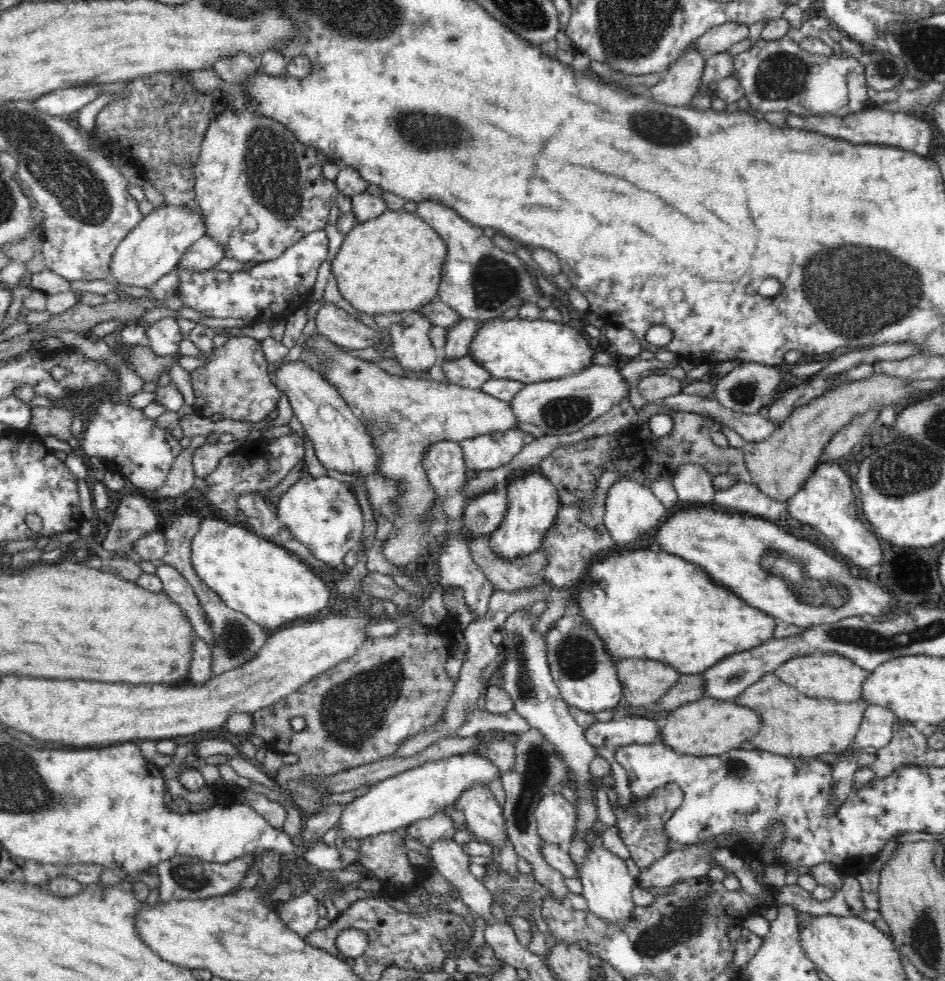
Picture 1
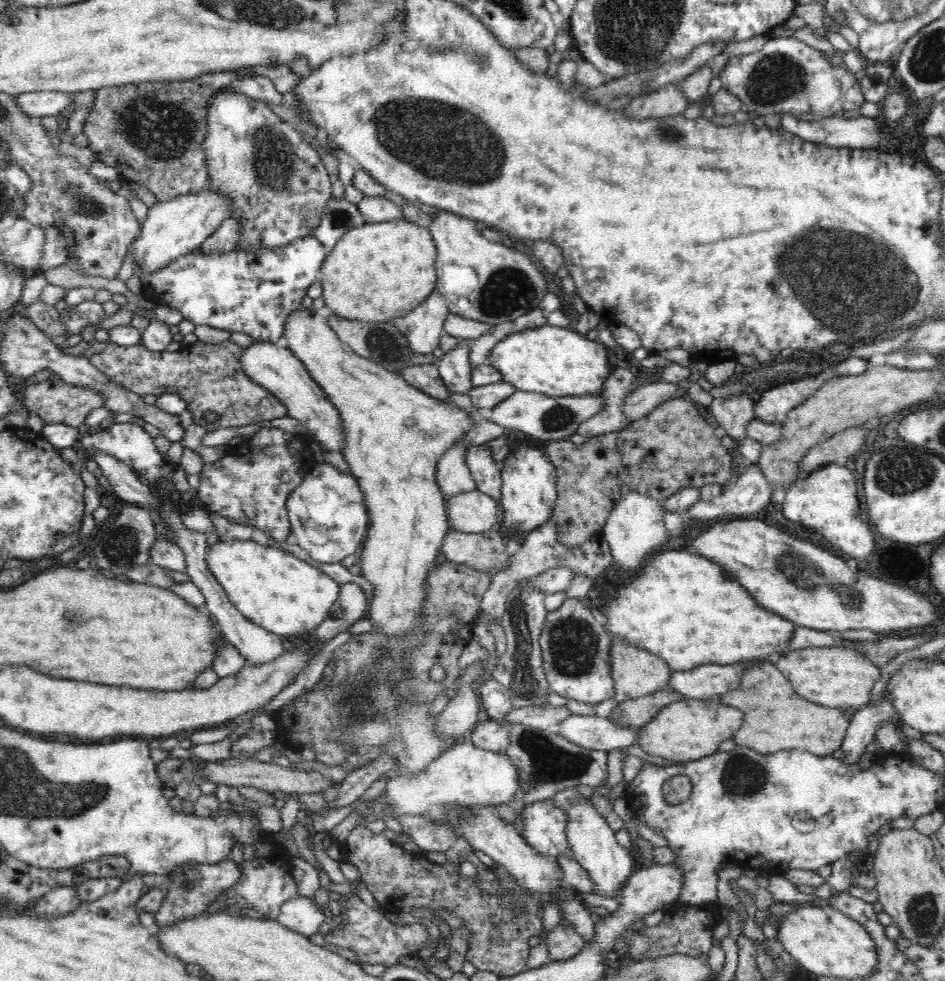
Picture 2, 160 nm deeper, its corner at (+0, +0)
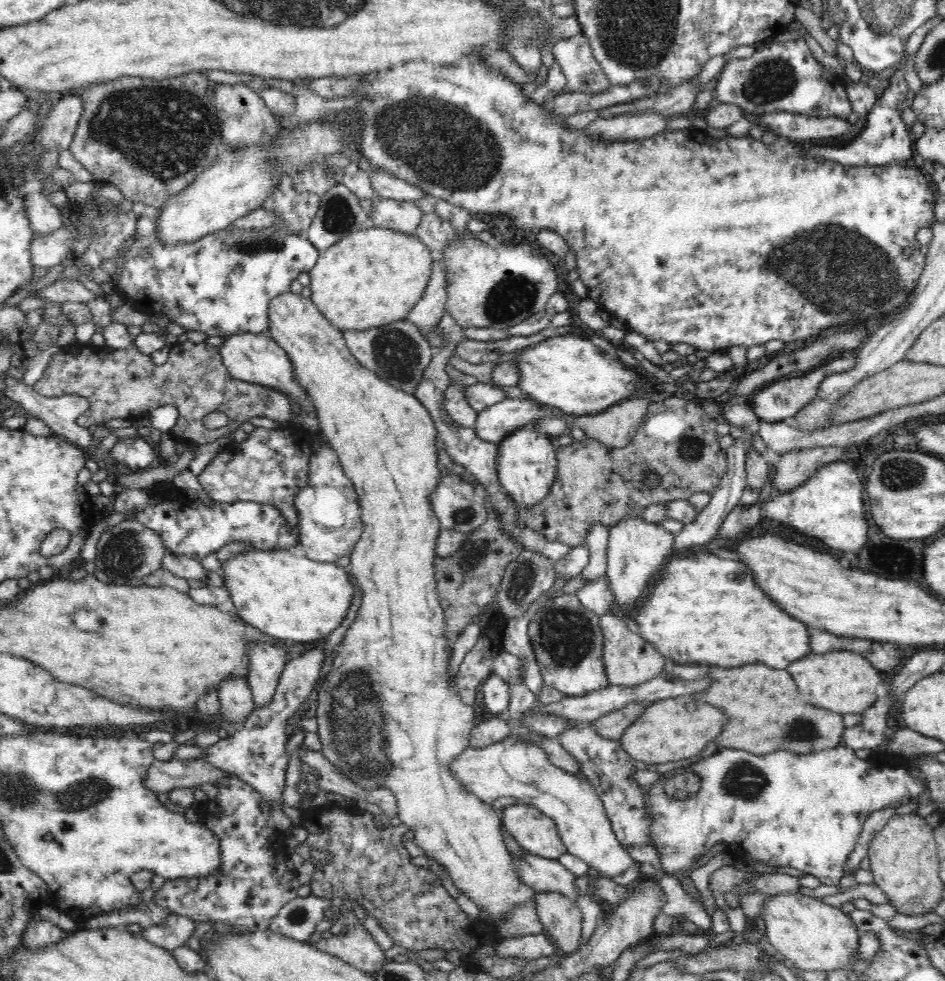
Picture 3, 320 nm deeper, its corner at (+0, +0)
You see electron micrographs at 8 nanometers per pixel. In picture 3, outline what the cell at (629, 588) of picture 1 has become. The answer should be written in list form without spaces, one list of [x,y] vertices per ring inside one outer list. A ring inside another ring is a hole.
[[[701,550],[695,555],[671,557],[650,590],[650,598],[645,598],[646,602],[643,601],[630,618],[631,626],[644,640],[654,645],[660,654],[668,660],[676,660],[676,663],[698,665],[698,662],[702,662],[709,666],[716,664],[722,668],[736,668],[762,662],[770,668],[788,668],[792,662],[810,654],[812,648],[808,628],[768,598],[768,594],[756,584],[752,570],[744,570],[740,574],[738,568],[748,566],[740,560],[722,559]]]

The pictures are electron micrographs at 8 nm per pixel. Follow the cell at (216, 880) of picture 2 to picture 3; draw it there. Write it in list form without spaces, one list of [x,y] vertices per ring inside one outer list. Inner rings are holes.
[[[171,914],[164,924],[149,927],[144,930],[141,936],[162,949],[174,951],[176,948],[186,946],[195,927],[196,924],[192,919]]]

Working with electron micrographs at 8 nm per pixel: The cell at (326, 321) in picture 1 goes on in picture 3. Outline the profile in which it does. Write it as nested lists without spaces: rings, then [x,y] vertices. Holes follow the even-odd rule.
[[[402,319],[362,332],[344,330],[343,335],[352,356],[355,356],[362,366],[374,372],[382,381],[388,382],[390,387],[415,396],[422,374],[433,357],[429,342],[422,336],[416,325]]]

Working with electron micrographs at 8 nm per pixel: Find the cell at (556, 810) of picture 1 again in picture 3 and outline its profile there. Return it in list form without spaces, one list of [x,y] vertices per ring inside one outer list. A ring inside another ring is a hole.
[[[507,806],[500,817],[503,828],[525,852],[552,860],[567,853],[556,823],[534,806]]]

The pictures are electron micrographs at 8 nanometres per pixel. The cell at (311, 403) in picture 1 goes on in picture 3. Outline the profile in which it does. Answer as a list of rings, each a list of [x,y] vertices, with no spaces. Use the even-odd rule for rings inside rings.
[[[240,331],[225,337],[219,352],[221,352],[223,365],[229,370],[232,378],[275,388],[275,390],[289,396],[294,404],[298,404],[302,409],[307,410],[308,415],[316,413],[318,416],[316,406],[312,399],[308,397],[306,388],[298,387],[298,380],[295,378],[287,352],[281,346],[278,346],[278,343],[271,339],[268,333],[247,333]]]

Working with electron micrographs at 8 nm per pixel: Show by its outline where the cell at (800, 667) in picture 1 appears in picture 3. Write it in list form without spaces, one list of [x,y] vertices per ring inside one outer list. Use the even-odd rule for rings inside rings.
[[[849,650],[808,654],[806,658],[792,662],[788,672],[794,676],[804,702],[842,715],[862,715],[877,700],[876,688],[884,681],[882,674],[872,667],[870,661]]]

